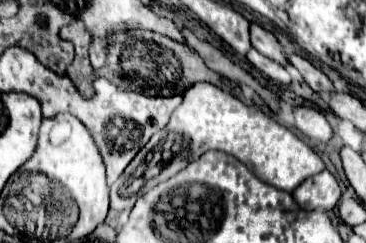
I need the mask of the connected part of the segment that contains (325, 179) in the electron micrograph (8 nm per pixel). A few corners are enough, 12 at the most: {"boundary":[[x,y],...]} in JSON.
{"boundary":[[325,169],[293,197],[301,209],[333,211],[341,187]]}

